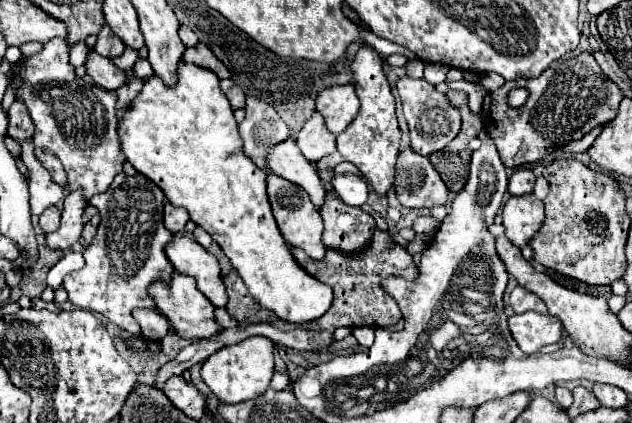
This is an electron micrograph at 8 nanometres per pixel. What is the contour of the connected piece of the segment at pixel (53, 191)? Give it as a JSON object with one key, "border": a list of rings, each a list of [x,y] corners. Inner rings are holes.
{"border":[[[22,143],[22,161],[30,169],[30,215],[40,217],[42,211],[50,205],[56,205],[62,199],[62,187],[48,175],[48,171],[34,157],[34,143]]]}

